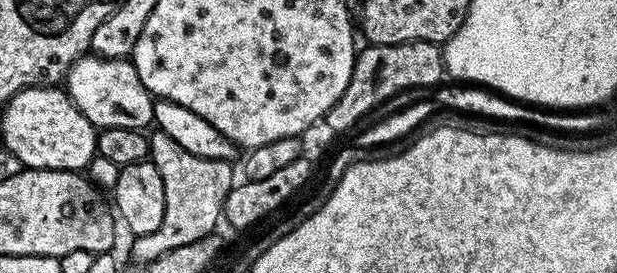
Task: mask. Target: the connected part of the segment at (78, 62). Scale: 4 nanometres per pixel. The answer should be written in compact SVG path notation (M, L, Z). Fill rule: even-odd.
M87 53L81 59L75 59L70 67L64 90L96 129L115 127L141 131L154 123L155 96L142 84L130 59L102 59Z

